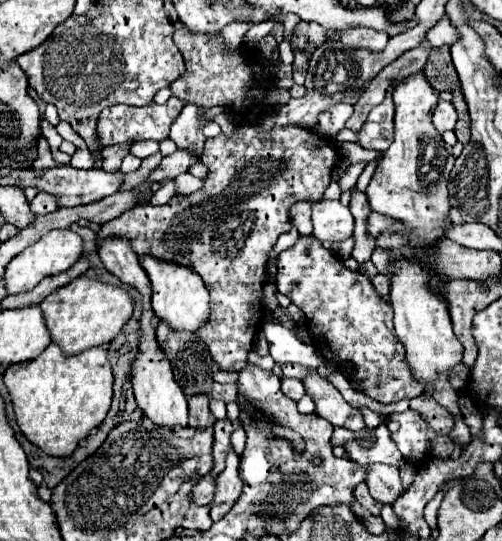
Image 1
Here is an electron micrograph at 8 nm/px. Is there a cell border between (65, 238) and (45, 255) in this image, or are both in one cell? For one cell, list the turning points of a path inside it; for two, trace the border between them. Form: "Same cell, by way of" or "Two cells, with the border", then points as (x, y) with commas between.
Same cell, by way of (55, 245)

